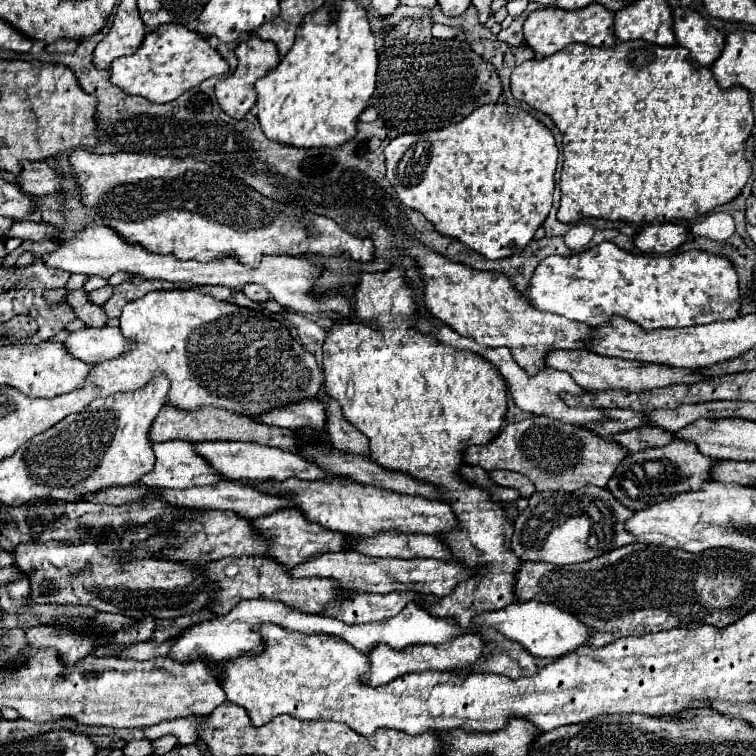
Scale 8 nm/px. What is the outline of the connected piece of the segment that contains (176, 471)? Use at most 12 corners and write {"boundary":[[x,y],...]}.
{"boundary":[[187,441],[153,443],[143,485],[215,485],[221,473]]}

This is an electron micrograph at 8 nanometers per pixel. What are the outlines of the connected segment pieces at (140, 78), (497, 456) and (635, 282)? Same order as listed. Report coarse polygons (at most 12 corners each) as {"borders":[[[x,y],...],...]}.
{"borders":[[[159,25],[111,63],[111,83],[175,101],[229,71],[195,31]],[[531,417],[467,447],[467,465],[537,491],[607,487],[629,451]],[[609,241],[545,257],[527,297],[589,327],[737,317],[725,257]]]}

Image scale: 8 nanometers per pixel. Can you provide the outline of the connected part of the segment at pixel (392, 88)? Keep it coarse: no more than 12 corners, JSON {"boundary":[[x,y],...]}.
{"boundary":[[433,19],[379,33],[369,105],[397,133],[497,103],[495,67]]}

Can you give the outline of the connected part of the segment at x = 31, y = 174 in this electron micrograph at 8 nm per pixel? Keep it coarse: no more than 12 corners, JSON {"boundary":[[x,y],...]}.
{"boundary":[[23,161],[17,177],[29,195],[61,191],[61,173],[47,161]]}

